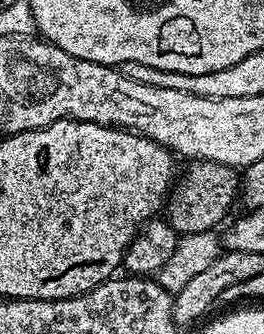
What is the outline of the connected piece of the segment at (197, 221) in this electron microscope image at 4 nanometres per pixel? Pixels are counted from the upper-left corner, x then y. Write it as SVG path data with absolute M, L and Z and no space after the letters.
M193 160L186 170L185 177L174 183L163 209L164 219L179 234L207 232L216 229L217 223L224 218L239 196L239 172L219 162Z

